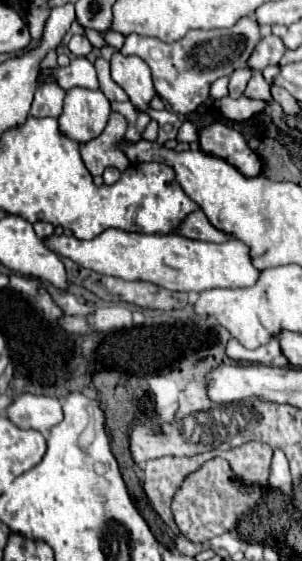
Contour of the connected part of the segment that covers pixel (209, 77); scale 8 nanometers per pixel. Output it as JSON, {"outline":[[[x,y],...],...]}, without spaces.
{"outline":[[[249,16],[249,18],[241,18],[241,20],[239,20],[235,26],[231,26],[231,28],[189,30],[189,34],[185,34],[181,40],[171,42],[171,44],[165,44],[165,42],[161,42],[161,40],[157,40],[157,38],[149,38],[149,36],[129,34],[121,52],[123,52],[123,56],[139,56],[139,58],[151,68],[153,84],[155,84],[157,94],[163,96],[177,114],[191,114],[191,112],[197,110],[199,104],[203,104],[203,102],[207,100],[209,88],[211,88],[211,84],[213,84],[217,78],[229,76],[233,70],[243,68],[243,66],[247,64],[249,56],[253,54],[255,46],[259,44],[259,40],[261,40],[259,22]]]}

